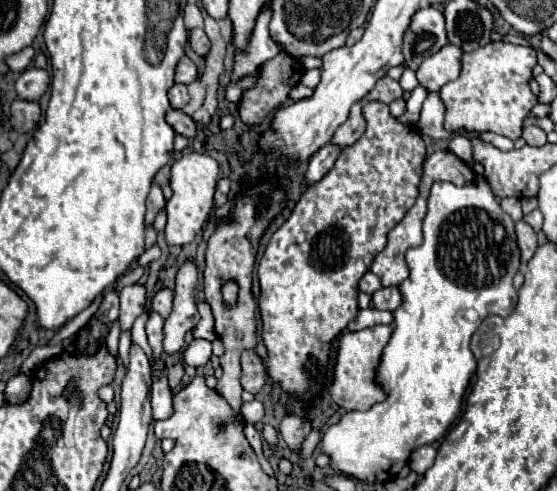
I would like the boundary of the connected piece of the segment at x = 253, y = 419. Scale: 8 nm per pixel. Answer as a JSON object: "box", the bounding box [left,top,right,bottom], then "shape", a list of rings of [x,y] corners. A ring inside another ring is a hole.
{"box":[241,399,265,425],"shape":[[[254,399],[253,401],[242,404],[241,413],[245,423],[254,425],[262,420],[265,410],[263,404]]]}

